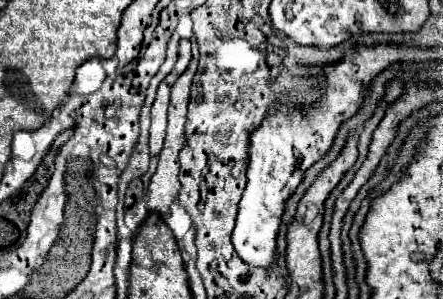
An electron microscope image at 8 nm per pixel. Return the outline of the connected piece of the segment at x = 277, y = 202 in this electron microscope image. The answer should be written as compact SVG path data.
M364 46L356 48L354 52L346 52L346 58L334 66L326 68L326 82L324 82L324 96L320 98L320 104L312 112L300 112L292 110L290 106L276 106L274 112L270 112L264 118L264 124L252 134L250 138L250 166L248 166L248 184L244 190L244 196L240 200L238 208L238 218L236 218L236 228L232 234L232 244L238 252L238 256L252 268L270 268L276 262L276 238L280 230L280 220L286 208L288 198L294 194L294 190L300 186L304 180L304 172L316 164L334 144L336 132L340 124L360 112L360 104L364 102L364 88L390 64L410 64L410 62L420 62L420 58L426 58L426 50L422 48L410 48L410 46Z

